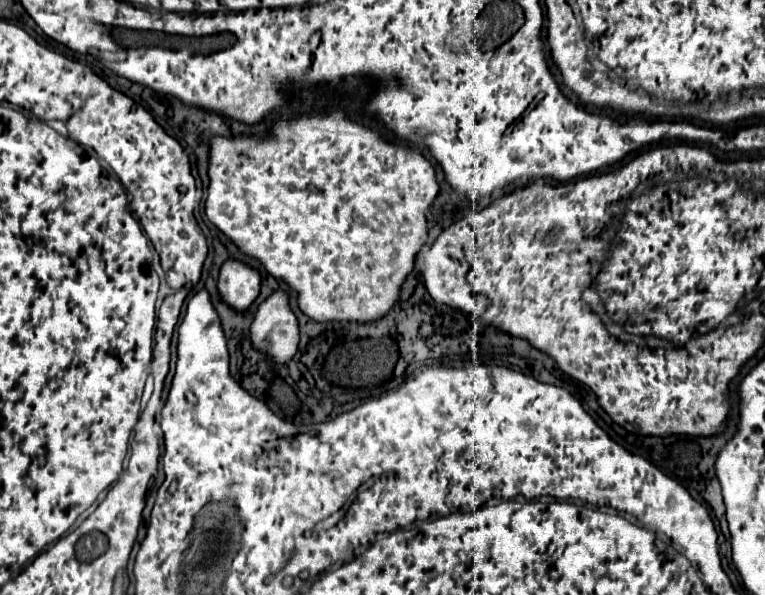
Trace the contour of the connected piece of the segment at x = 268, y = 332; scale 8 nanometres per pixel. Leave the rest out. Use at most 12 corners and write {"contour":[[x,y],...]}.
{"contour":[[288,291],[260,303],[254,347],[286,363],[298,349]]}

